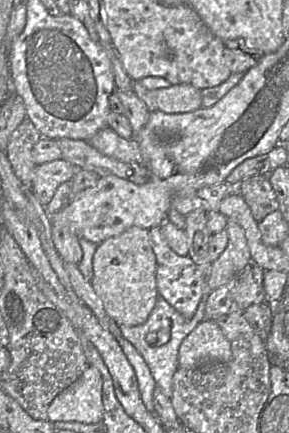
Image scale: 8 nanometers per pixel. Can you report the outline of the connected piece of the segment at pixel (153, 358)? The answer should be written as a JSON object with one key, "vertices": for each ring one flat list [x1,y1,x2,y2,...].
{"vertices":[[206,292,200,301,195,314,185,318,163,297,158,296,155,307,148,319,137,326,120,326,122,337,129,341,141,354,163,395,171,399,173,376,179,367,178,353,184,339,205,319,206,300,210,292]]}

